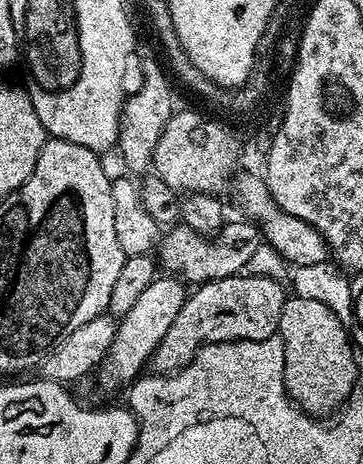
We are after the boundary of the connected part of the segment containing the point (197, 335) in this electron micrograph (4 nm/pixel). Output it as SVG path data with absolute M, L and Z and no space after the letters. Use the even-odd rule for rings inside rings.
M238 274L194 287L186 295L183 310L171 322L163 342L153 352L151 368L157 374L172 374L193 360L202 344L265 342L278 335L279 314L287 299L286 285L270 277Z

